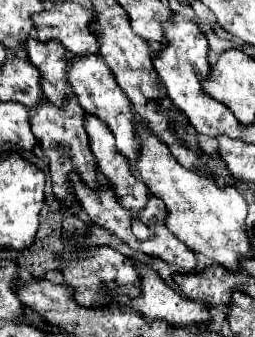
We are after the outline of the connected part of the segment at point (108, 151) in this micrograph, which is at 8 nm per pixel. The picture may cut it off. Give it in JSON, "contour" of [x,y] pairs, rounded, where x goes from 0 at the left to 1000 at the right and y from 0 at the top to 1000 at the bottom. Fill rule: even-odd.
{"contour":[[[341,341],[333,389],[349,401],[349,436],[373,460],[373,484],[443,549],[475,608],[522,632],[553,626],[576,602],[576,549],[514,507],[490,460],[475,460],[443,430],[443,395],[427,395],[427,377],[404,359],[380,359],[365,341]]]}

